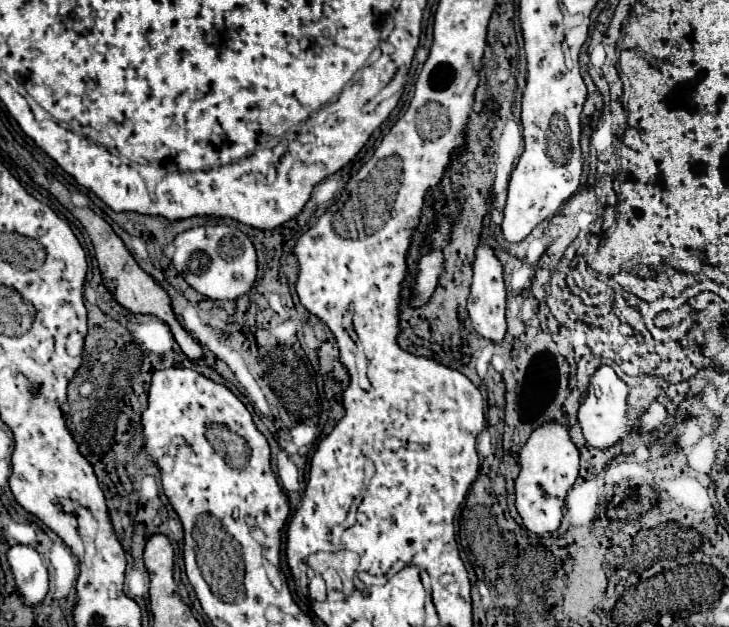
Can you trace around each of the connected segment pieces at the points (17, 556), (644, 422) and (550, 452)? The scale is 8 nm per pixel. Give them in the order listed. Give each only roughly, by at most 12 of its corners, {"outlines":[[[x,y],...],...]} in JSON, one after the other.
{"outlines":[[[13,546],[7,554],[11,568],[45,568],[31,546]],[[659,402],[639,416],[643,430],[665,424],[665,408]],[[559,422],[521,448],[515,504],[525,528],[555,532],[579,452]]]}

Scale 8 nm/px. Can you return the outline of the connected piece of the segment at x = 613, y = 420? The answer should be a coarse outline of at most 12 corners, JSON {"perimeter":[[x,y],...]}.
{"perimeter":[[601,364],[577,420],[587,442],[609,448],[629,434],[627,386]]}

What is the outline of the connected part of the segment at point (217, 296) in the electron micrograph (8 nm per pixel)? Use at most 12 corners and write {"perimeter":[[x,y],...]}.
{"perimeter":[[235,226],[181,232],[173,266],[211,300],[247,294],[253,242]]}

